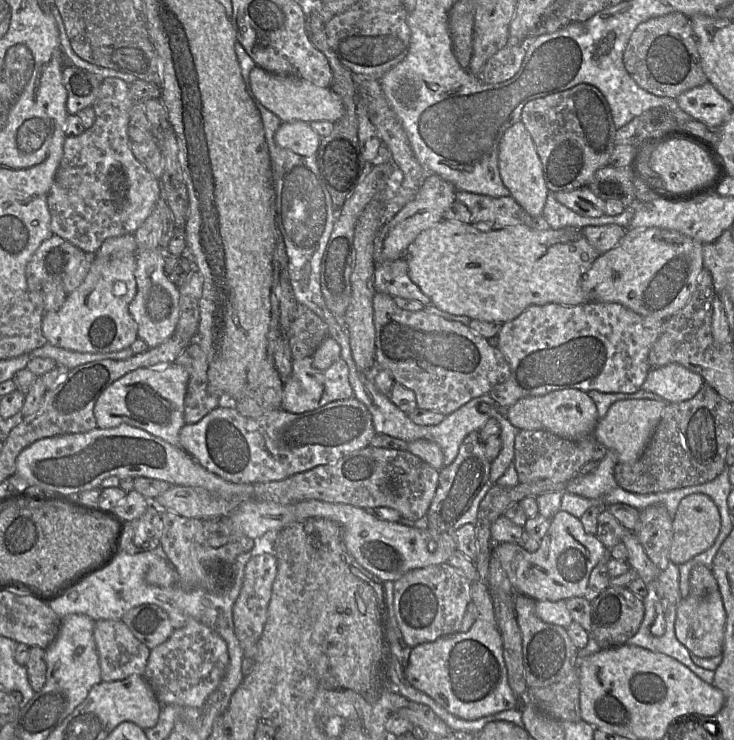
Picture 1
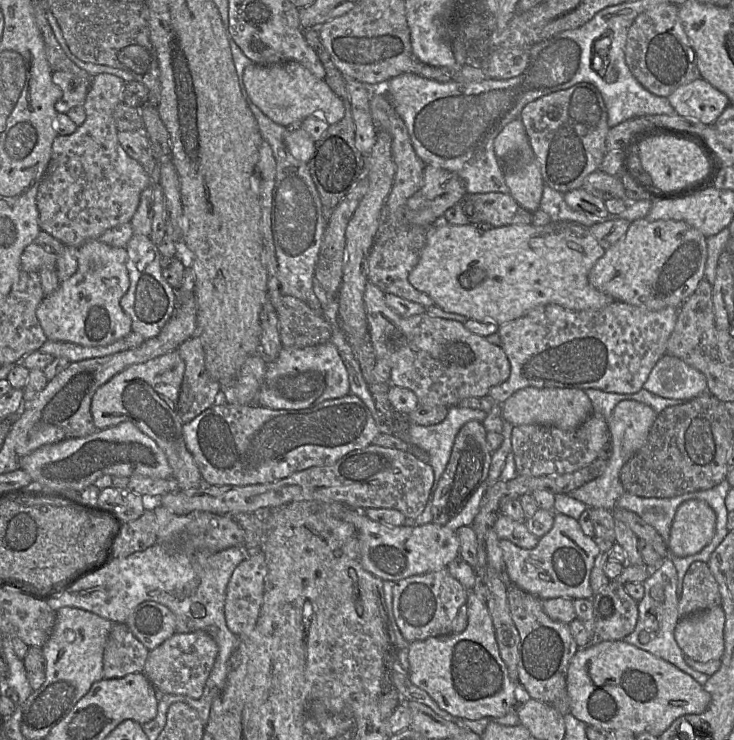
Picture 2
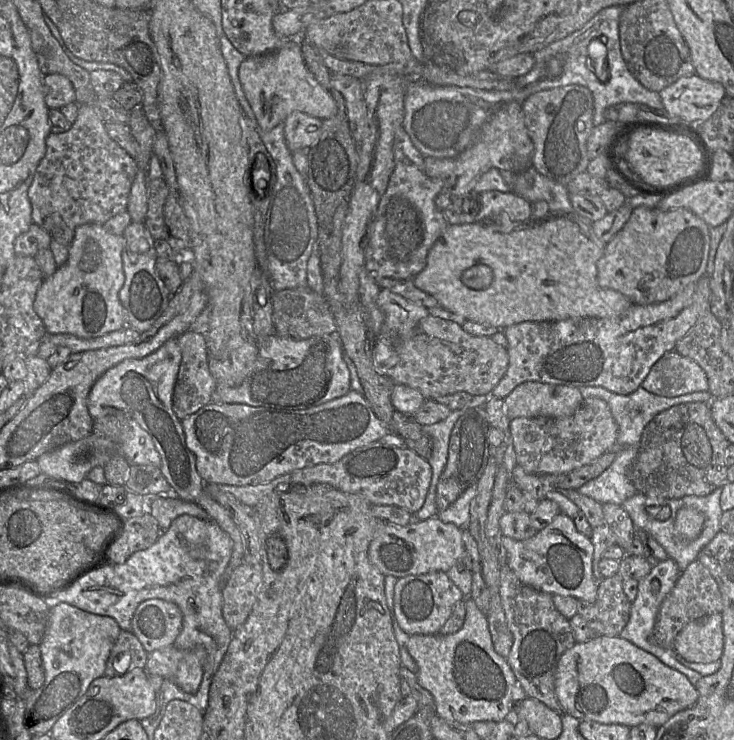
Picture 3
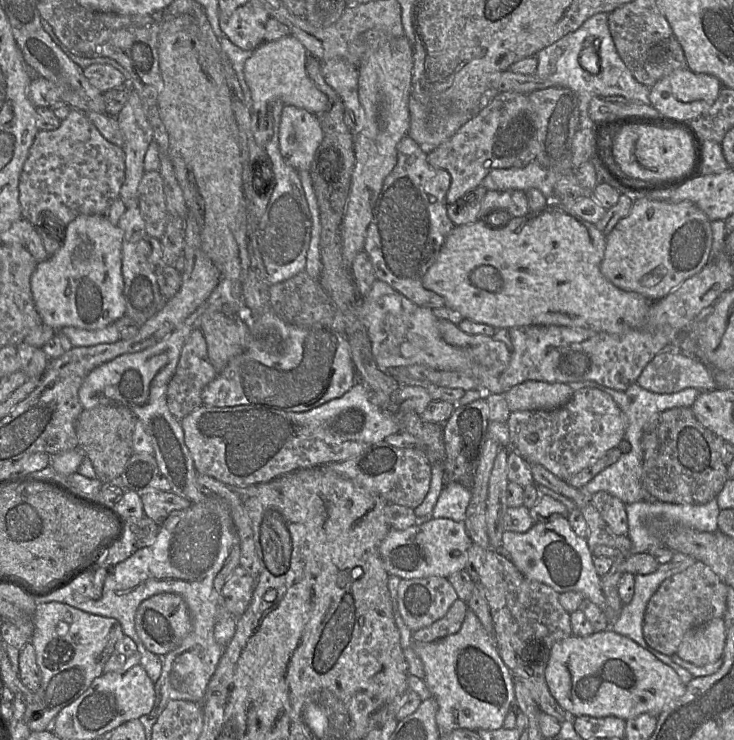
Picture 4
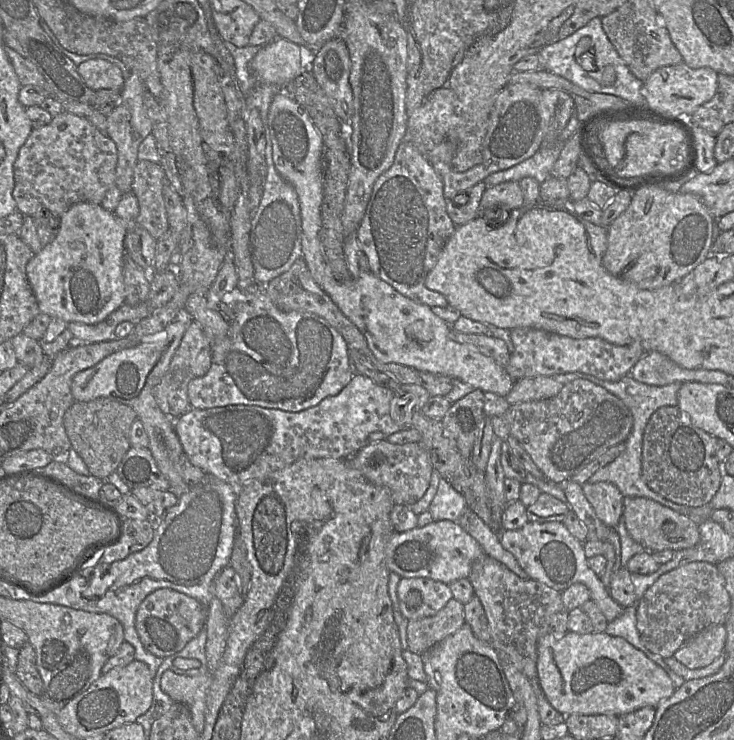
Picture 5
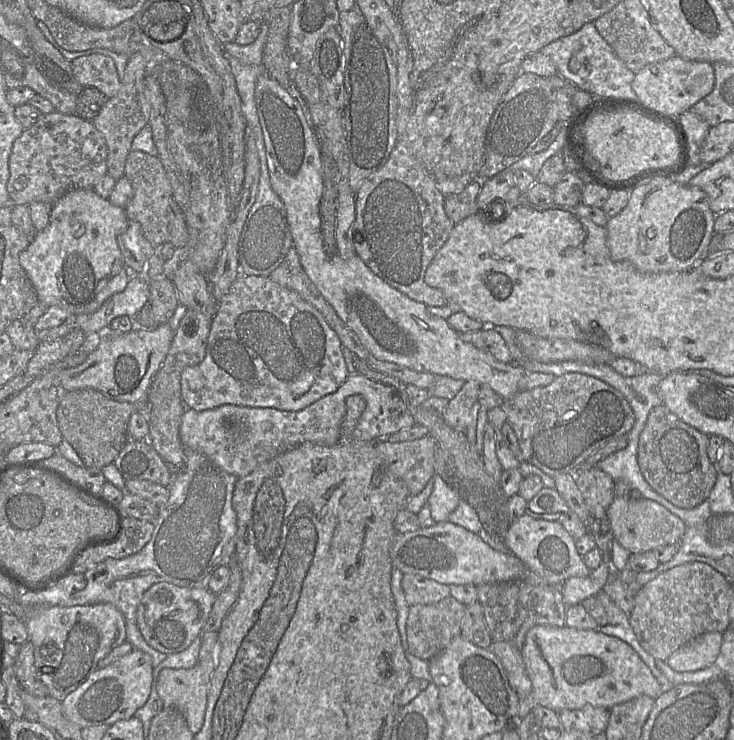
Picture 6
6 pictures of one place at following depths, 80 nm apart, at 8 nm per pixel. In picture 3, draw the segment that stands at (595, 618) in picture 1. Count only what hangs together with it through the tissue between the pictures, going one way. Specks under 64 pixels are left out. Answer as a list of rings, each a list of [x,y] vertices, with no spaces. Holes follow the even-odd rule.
[[[616,573],[598,581],[595,606],[603,624],[604,636],[619,636],[629,621],[631,602],[622,588],[623,579]]]

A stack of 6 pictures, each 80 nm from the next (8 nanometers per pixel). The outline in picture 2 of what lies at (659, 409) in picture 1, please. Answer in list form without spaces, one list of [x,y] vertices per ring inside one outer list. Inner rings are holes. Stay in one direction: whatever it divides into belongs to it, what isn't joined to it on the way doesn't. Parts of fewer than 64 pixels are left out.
[[[621,401],[612,416],[624,425],[623,448],[633,456],[646,443],[657,413],[641,402]]]

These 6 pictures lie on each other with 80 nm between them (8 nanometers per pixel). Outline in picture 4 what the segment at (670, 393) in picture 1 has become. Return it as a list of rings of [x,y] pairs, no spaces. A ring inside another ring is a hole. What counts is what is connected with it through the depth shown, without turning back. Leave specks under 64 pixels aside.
[[[663,349],[644,368],[637,383],[657,394],[672,394],[687,388],[701,392],[716,389],[707,366],[676,349]]]

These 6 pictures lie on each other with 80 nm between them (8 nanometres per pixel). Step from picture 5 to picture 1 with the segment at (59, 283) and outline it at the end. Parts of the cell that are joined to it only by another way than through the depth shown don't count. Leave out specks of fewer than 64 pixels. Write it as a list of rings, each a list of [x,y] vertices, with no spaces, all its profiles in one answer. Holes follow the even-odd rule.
[[[135,255],[110,260],[108,263],[95,263],[92,260],[84,281],[70,294],[57,311],[45,312],[42,319],[42,331],[47,342],[53,346],[83,353],[109,353],[129,348],[138,338],[138,326],[128,306],[137,291],[135,280]]]

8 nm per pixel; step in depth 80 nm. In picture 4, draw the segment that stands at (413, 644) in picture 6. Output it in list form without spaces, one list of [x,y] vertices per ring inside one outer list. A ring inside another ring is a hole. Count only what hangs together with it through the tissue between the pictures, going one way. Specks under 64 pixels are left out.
[[[455,600],[445,616],[427,627],[412,632],[412,640],[428,643],[455,634],[462,626],[467,609],[466,602]]]

